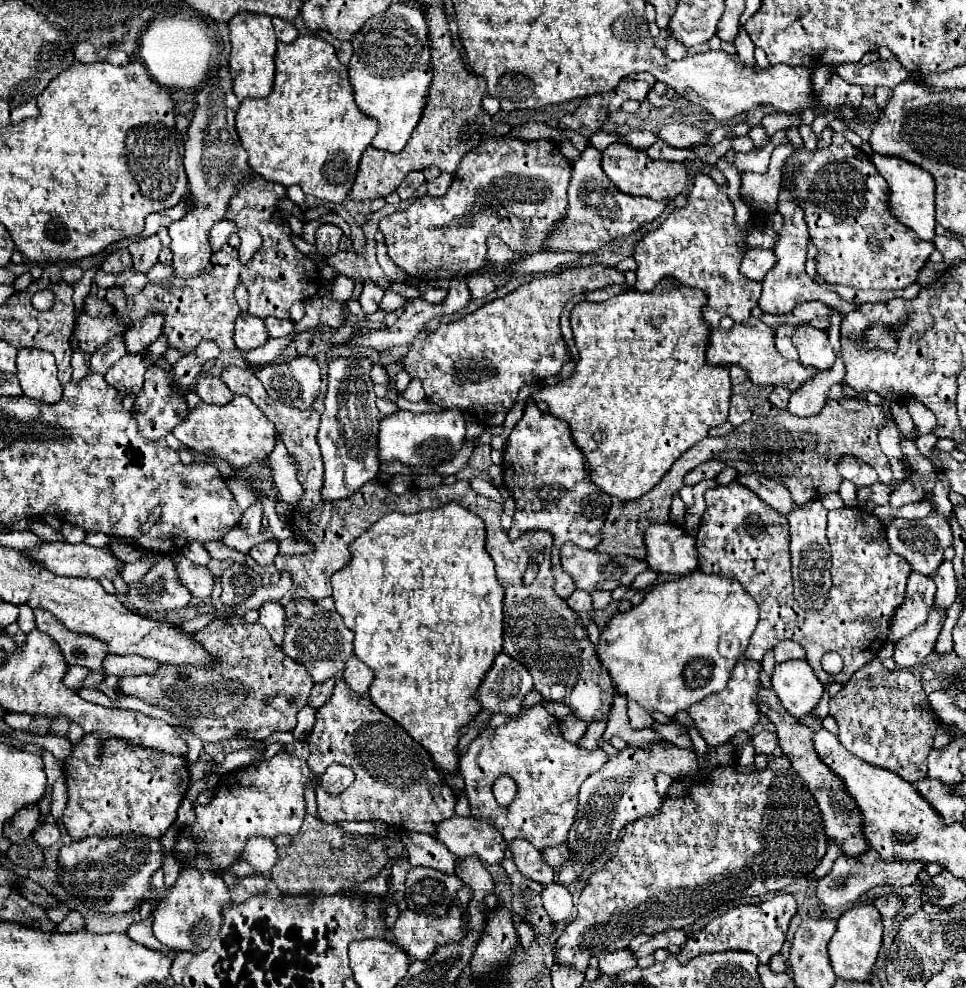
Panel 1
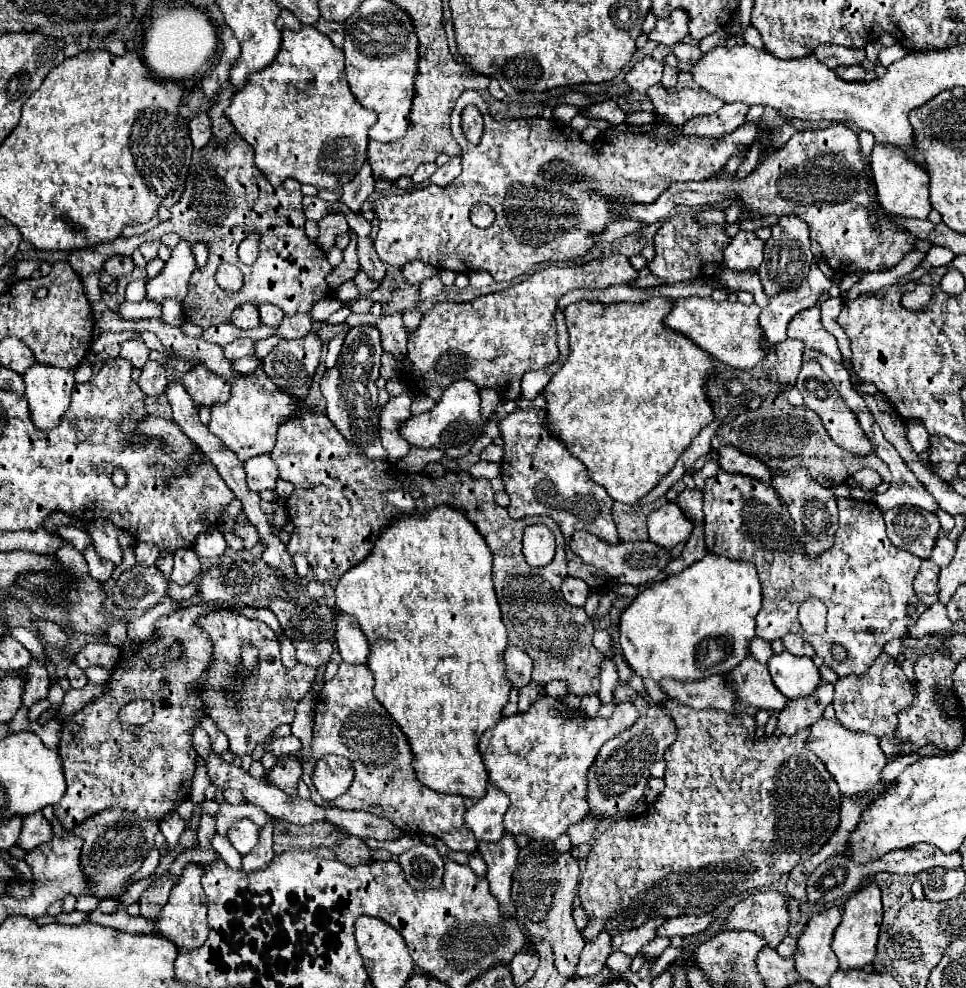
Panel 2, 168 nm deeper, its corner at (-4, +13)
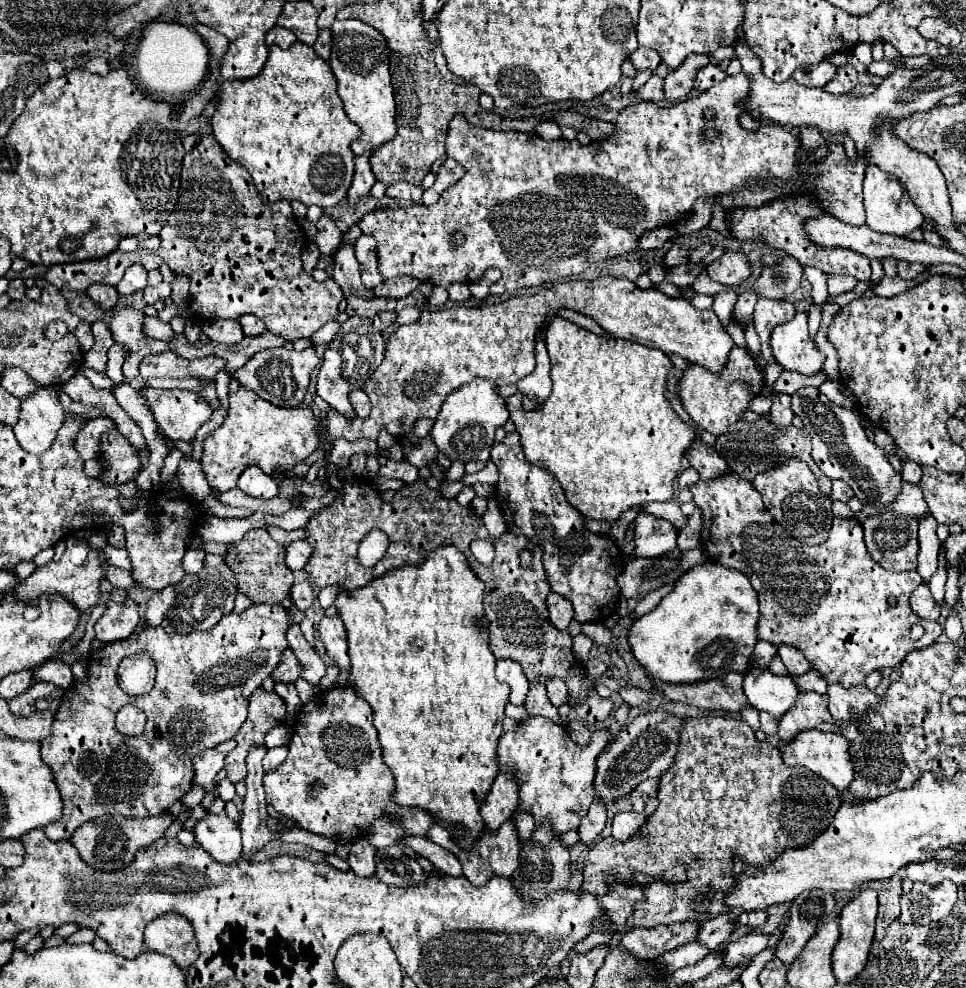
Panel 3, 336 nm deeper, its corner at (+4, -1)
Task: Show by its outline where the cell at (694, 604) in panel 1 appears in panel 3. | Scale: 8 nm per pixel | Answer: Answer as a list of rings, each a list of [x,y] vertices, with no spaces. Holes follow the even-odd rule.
[[[705,562],[683,574],[659,606],[629,630],[635,660],[663,682],[699,682],[729,672],[747,672],[749,656],[757,644],[759,602],[749,578],[735,570]]]

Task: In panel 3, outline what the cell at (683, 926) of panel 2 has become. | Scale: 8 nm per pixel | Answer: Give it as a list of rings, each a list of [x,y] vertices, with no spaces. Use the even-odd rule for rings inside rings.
[[[723,912],[723,914],[717,914],[715,918],[709,918],[701,926],[701,938],[697,938],[697,940],[703,942],[707,948],[717,950],[721,944],[725,944],[729,940],[733,930],[735,930],[735,922],[733,922],[731,914]]]

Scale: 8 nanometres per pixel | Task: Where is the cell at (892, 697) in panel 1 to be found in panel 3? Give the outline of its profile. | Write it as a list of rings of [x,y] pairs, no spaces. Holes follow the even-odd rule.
[[[839,682],[829,684],[827,696],[829,696],[831,716],[841,722],[845,722],[849,718],[857,718],[857,716],[873,710],[877,706],[877,702],[881,700],[873,690],[869,690],[863,684],[843,688]]]

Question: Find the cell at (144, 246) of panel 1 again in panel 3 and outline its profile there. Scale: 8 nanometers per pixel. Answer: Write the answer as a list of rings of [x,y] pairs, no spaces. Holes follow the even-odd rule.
[[[133,264],[125,272],[123,280],[117,284],[117,290],[119,290],[119,294],[125,296],[125,294],[133,294],[137,290],[143,290],[145,286],[147,286],[147,270],[141,264]]]

